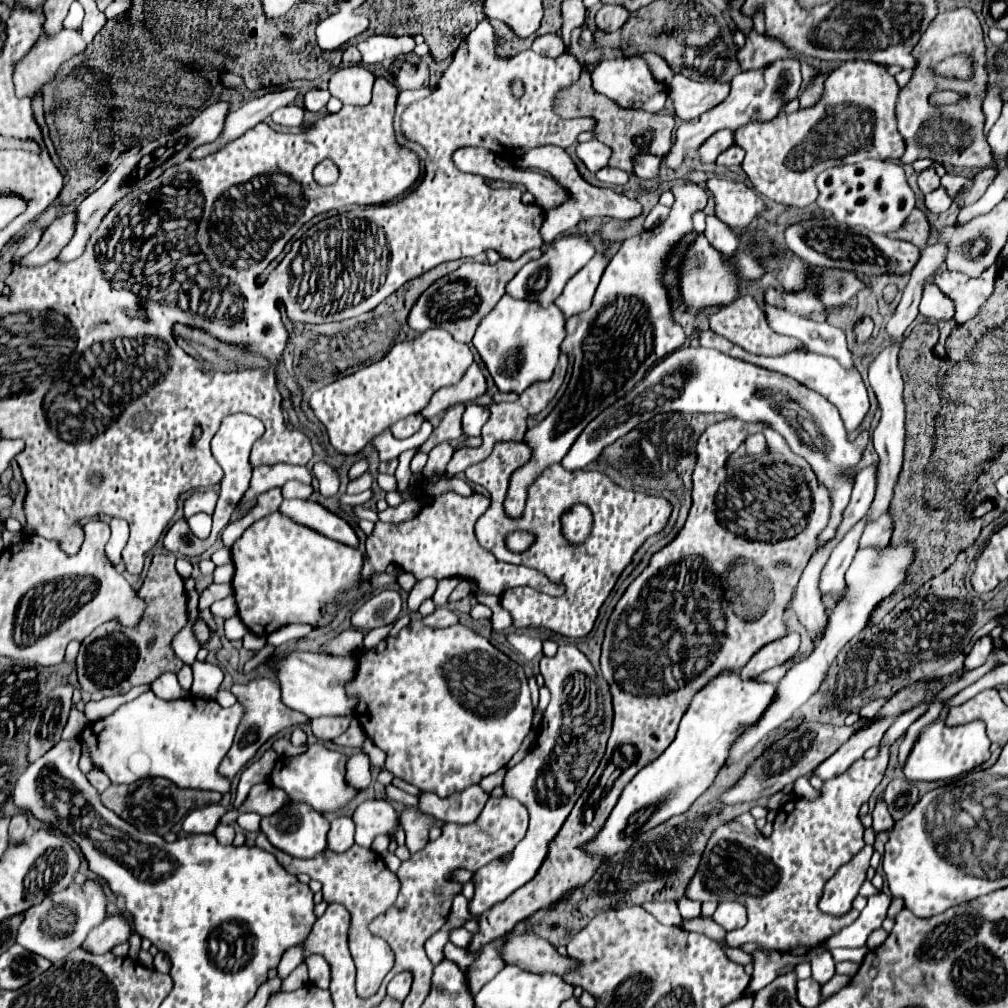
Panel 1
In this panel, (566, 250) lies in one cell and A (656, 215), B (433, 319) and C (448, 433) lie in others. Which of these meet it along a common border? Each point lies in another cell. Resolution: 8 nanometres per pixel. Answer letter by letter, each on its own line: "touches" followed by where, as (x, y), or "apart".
A: apart
B: touches (521, 267)
C: apart

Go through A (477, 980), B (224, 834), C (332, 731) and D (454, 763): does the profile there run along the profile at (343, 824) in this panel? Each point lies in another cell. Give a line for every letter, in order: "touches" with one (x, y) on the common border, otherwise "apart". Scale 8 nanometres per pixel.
A: apart
B: apart
C: apart
D: apart

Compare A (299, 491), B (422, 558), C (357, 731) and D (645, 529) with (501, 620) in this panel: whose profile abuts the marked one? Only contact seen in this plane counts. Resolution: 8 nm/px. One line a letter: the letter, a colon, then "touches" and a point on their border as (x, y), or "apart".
A: apart
B: touches (484, 593)
C: apart
D: touches (507, 611)

